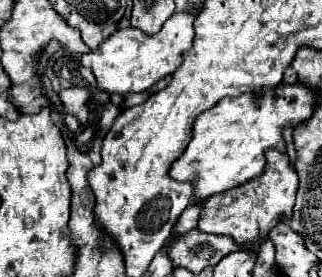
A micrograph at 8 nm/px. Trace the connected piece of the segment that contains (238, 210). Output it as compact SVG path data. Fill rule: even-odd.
M269 150L265 172L259 178L249 180L243 186L225 190L223 194L213 194L213 198L205 200L203 216L199 220L199 230L231 236L235 242L239 242L239 248L249 248L251 252L257 252L259 246L265 240L269 240L269 232L279 222L283 222L283 218L289 218L289 214L293 214L297 182L299 178L295 170L289 166L287 154Z

